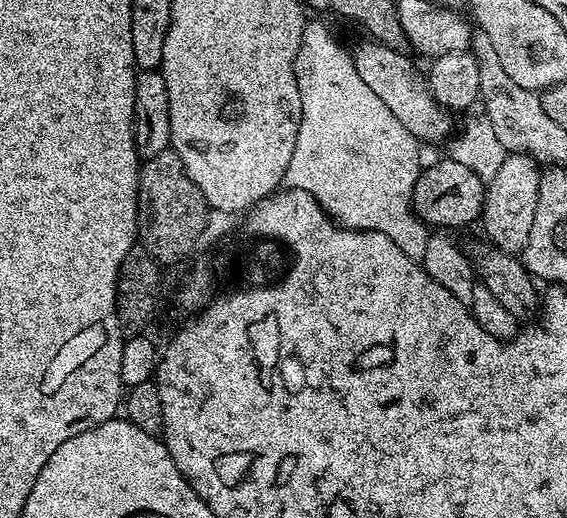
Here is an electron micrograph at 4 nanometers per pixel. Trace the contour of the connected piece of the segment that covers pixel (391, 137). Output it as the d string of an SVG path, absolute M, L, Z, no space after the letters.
M319 20L308 21L301 35L299 50L292 60L296 144L285 171L284 185L292 191L310 196L340 227L392 237L393 227L397 224L397 249L409 260L421 262L431 236L426 225L412 213L414 184L423 167L420 141L389 115L371 90L359 80L356 72L347 68L337 69L337 63L341 60L339 46L328 26Z

